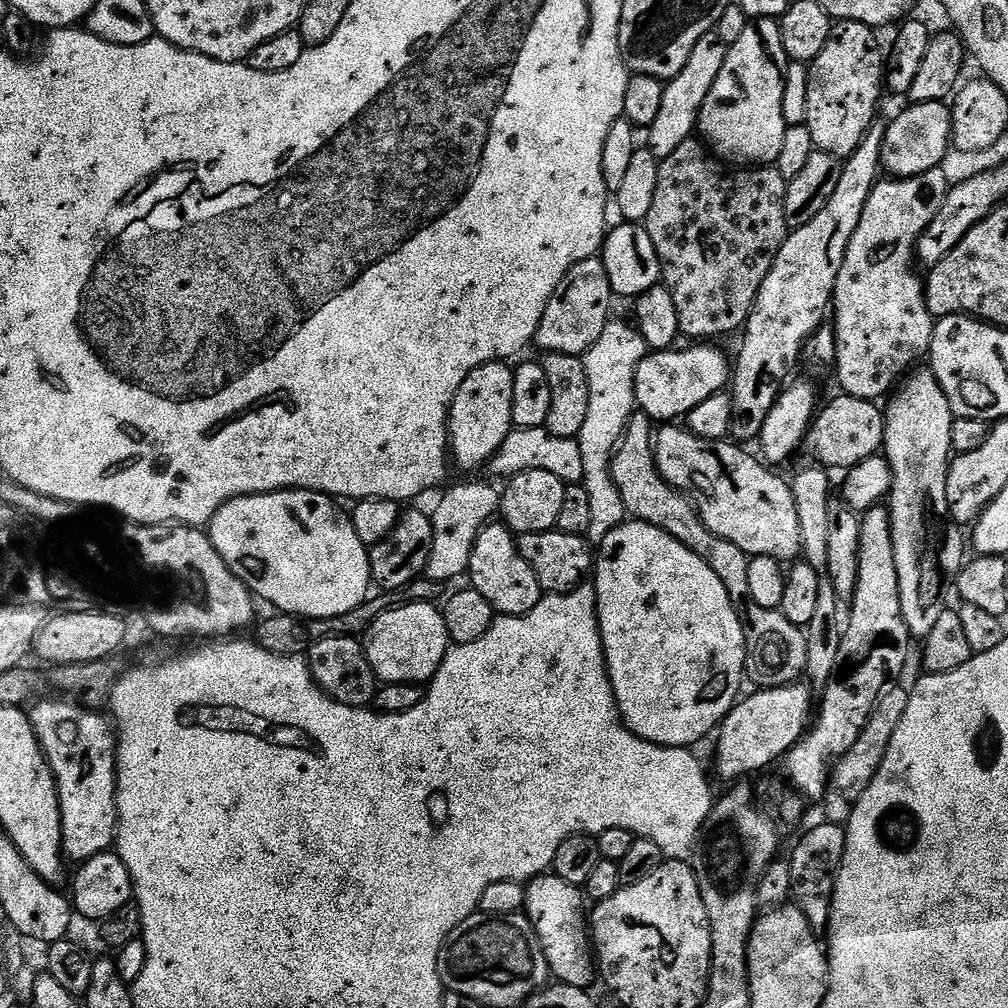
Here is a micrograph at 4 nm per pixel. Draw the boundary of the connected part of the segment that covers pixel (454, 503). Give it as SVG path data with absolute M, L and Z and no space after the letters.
M472 480L469 484L456 484L436 504L436 509L431 509L430 515L434 526L434 546L430 550L430 562L426 573L427 579L433 582L440 580L456 580L463 577L470 566L470 554L474 554L474 542L478 542L478 534L488 524L497 519L500 510L501 489L491 488L488 484L479 484Z

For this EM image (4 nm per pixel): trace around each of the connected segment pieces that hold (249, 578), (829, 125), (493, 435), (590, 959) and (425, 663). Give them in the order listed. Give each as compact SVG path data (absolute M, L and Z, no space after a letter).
M303 490L239 496L218 509L206 531L212 539L214 550L222 554L222 562L230 566L232 573L248 587L253 597L273 604L276 607L273 609L280 614L302 616L309 620L334 618L364 603L370 596L368 588L373 587L368 561L369 545L358 538L351 515L347 511L343 512L339 506L331 496Z
M862 22L833 23L826 50L808 65L806 123L816 151L847 158L858 150L869 126L877 119L880 91L886 88L886 56L880 53L876 36L874 29Z
M493 362L478 366L458 386L454 402L448 415L448 442L450 456L460 468L472 472L489 463L506 438L514 431L512 411L514 410L514 371L504 362Z
M541 874L527 881L524 893L524 912L528 921L534 926L536 937L540 940L542 950L546 954L548 971L561 984L569 984L575 988L591 989L591 984L598 980L598 965L594 959L594 949L590 939L590 924L586 919L586 897L579 887L555 874Z
M432 602L393 606L368 625L362 643L377 681L384 684L423 685L431 681L450 647L443 611Z

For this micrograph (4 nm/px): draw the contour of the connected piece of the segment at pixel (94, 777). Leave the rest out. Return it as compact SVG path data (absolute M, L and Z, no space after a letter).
M41 698L31 705L34 734L56 779L62 810L62 842L69 861L83 862L109 851L116 842L116 742L118 733L107 715L81 708L67 698Z

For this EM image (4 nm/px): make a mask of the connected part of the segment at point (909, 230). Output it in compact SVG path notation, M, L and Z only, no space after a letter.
M939 167L905 180L881 179L864 203L858 230L854 230L854 238L850 238L850 246L846 246L846 258L842 258L842 270L838 270L838 282L832 291L830 305L831 311L836 311L834 371L843 395L879 401L879 396L887 397L893 391L894 385L913 367L911 364L919 356L929 355L934 318L924 301L924 280L912 269L912 260L914 264L920 235L930 222L934 222L934 214L942 210L942 202L946 202L950 179L944 171Z

